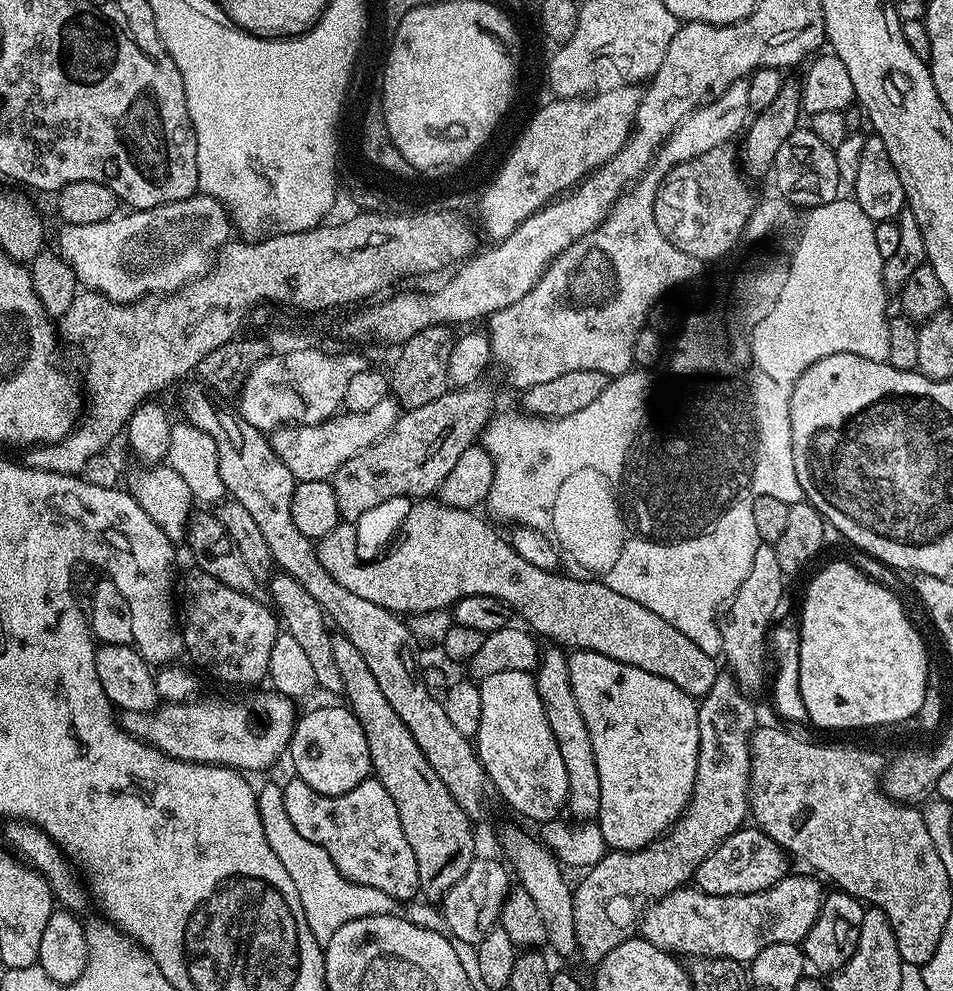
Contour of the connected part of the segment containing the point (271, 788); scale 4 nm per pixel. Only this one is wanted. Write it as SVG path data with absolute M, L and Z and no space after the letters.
M279 783L259 785L256 801L266 842L270 842L270 850L274 850L278 862L282 862L286 874L293 879L298 898L302 901L306 922L309 923L311 933L322 946L328 944L335 930L340 929L346 922L364 917L396 916L412 925L422 926L435 932L443 931L443 913L435 905L424 900L404 903L391 898L385 891L372 886L362 886L361 883L354 883L345 878L334 866L330 854L322 850L322 846L314 846L314 842L302 838L302 834L294 830L294 822L290 822L284 809L284 790Z

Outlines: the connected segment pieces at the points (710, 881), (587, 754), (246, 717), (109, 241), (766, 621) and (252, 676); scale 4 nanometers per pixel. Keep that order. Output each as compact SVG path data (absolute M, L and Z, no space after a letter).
M745 826L730 834L730 838L723 840L702 862L702 866L698 866L694 884L707 896L741 896L764 892L789 875L788 860L789 853L778 842L774 842L774 838L755 826Z
M548 646L543 649L540 663L534 669L534 683L538 690L540 706L546 710L548 731L554 734L556 749L562 754L566 781L566 808L580 822L592 822L599 817L602 782L598 782L598 762L594 762L594 746L590 746L590 730L582 722L582 710L574 698L574 686L570 686L570 666L565 649Z
M275 690L256 692L248 704L211 704L189 699L183 703L164 702L155 712L120 712L118 723L137 740L152 744L160 752L191 764L219 764L245 774L268 768L289 751L296 729L298 711L289 697Z
M203 194L191 196L182 202L128 210L125 213L125 216L117 214L106 222L94 222L94 226L64 224L56 236L55 245L59 256L72 267L77 281L85 289L100 292L106 299L120 305L133 304L146 296L175 294L184 285L207 276L220 249L229 243L231 236L228 235L234 232L228 209L212 196Z
M762 542L758 550L754 550L754 563L750 565L750 574L746 574L742 586L738 586L738 590L726 605L726 611L718 620L723 663L724 660L728 663L725 664L727 671L732 673L740 687L749 694L756 694L756 691L770 680L770 629L774 624L772 619L784 600L784 583L786 577L782 565L778 562L775 544Z
M192 570L184 580L184 604L182 600L182 631L187 659L192 659L198 667L205 668L210 675L217 676L228 684L256 684L259 680L267 681L270 650L274 650L274 642L282 628L278 623L277 613L262 601L263 599L247 596L238 590L230 590L230 586L218 582L218 578L210 578L210 574Z

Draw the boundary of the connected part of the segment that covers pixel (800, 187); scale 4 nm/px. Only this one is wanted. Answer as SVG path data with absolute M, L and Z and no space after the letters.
M808 126L797 127L796 132L790 134L790 138L786 138L786 142L782 142L782 150L778 150L778 158L776 159L775 176L776 184L780 187L779 195L788 203L796 205L797 208L813 208L829 204L841 195L842 185L838 174L836 153L830 146L826 146L826 142L822 142L822 138L818 138L818 134L814 134L811 127Z

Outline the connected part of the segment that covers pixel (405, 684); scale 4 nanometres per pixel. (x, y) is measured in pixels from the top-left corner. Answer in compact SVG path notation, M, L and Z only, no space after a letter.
M207 391L204 392L193 394L192 401L188 404L186 420L195 428L200 428L206 434L210 434L210 438L214 438L214 442L218 446L218 470L222 474L225 493L231 499L238 501L254 517L254 523L258 525L258 530L266 537L266 546L270 546L275 567L283 575L293 576L295 580L302 582L302 586L306 586L306 591L314 597L314 602L320 604L320 609L324 611L325 617L335 627L336 624L340 627L337 628L339 635L350 638L350 642L354 642L354 647L361 652L366 666L370 666L371 672L374 673L374 679L377 680L382 694L386 694L386 699L390 701L390 706L394 706L398 718L402 718L402 722L406 722L406 730L410 730L410 734L414 734L414 742L418 742L422 754L426 754L426 762L430 762L430 766L434 766L434 774L438 774L438 778L442 778L442 782L446 782L446 790L450 790L454 802L458 802L458 806L462 806L468 819L479 822L491 810L492 803L497 803L496 787L486 774L480 757L476 755L473 741L467 736L458 734L458 729L450 723L450 718L446 718L443 704L439 704L427 694L421 676L422 668L416 665L418 640L413 629L409 625L407 628L400 621L403 619L397 613L386 610L382 606L374 606L374 602L366 602L366 598L358 598L358 594L350 594L350 590L346 590L346 586L338 586L338 582L334 582L334 578L330 578L330 574L326 574L326 570L322 570L322 562L318 562L316 557L315 543L308 540L306 534L302 534L302 530L298 530L298 526L294 526L294 514L290 514L290 502L294 498L294 490L298 482L292 477L290 470L286 470L286 462L282 462L282 458L278 458L278 454L272 448L271 439L263 432L253 431L251 433L252 456L244 456L245 429L238 419L237 413L235 411L227 412L224 408L216 408L215 402L211 400L213 397Z

